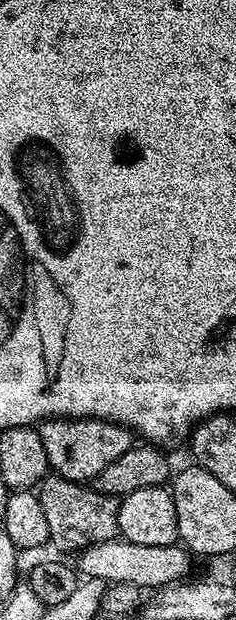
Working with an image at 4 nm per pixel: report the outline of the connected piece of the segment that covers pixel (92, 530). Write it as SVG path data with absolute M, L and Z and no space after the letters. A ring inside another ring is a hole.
M49 475L40 482L38 496L42 503L42 512L46 514L51 548L76 555L81 549L89 549L98 543L117 540L120 531L118 523L120 501L117 498L94 493L87 484L67 481L55 475Z

